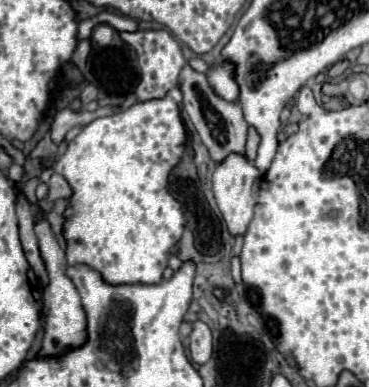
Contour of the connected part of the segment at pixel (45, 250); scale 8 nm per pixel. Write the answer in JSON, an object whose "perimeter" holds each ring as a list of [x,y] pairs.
{"perimeter":[[[33,207],[33,211],[35,211],[35,233],[39,237],[41,255],[45,259],[49,276],[49,283],[43,292],[43,306],[48,311],[45,316],[43,347],[41,347],[39,355],[43,355],[43,357],[49,357],[49,355],[57,357],[57,355],[65,353],[67,347],[77,347],[77,345],[81,345],[85,341],[85,337],[87,337],[87,331],[85,331],[85,311],[81,307],[81,299],[79,299],[79,293],[77,293],[73,281],[65,275],[67,263],[65,263],[63,249],[57,245],[55,235],[51,233],[51,227],[49,227],[47,219],[37,213],[37,207]]]}

